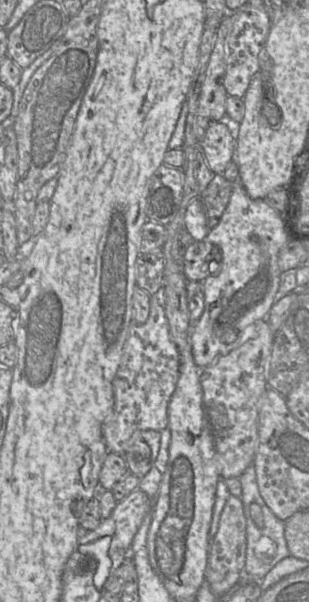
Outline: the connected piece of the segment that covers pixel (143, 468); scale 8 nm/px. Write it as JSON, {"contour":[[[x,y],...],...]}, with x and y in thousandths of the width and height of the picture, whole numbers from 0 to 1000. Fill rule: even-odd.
{"contour":[[[440,714],[405,736],[401,761],[414,781],[447,794],[466,792],[498,772],[518,746],[521,716]]]}

